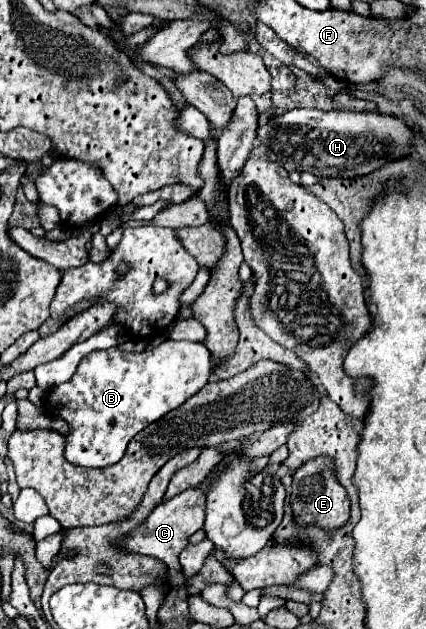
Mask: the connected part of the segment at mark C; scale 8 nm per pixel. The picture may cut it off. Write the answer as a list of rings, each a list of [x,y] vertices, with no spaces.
[[[197,484],[195,488],[187,488],[187,492],[181,492],[179,496],[173,496],[171,500],[161,502],[151,512],[151,516],[137,530],[133,530],[131,536],[127,536],[123,540],[123,546],[129,552],[147,554],[147,556],[155,556],[155,558],[163,560],[169,566],[171,586],[173,586],[175,592],[179,592],[185,586],[185,582],[183,582],[185,576],[181,574],[179,554],[187,546],[189,536],[195,534],[201,528],[203,528],[203,484]]]

